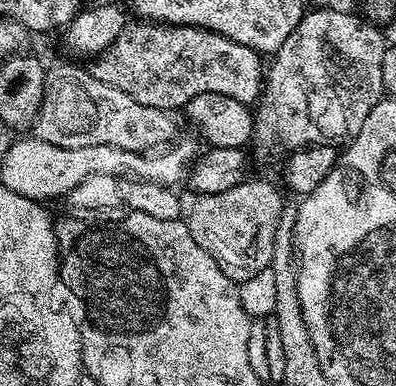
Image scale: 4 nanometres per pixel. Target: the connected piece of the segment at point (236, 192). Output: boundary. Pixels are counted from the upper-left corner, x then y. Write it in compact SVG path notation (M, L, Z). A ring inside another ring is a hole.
M250 177L224 193L198 195L195 200L194 208L188 211L192 237L200 249L207 251L219 263L229 279L240 284L275 262L274 242L278 239L278 222L282 219L282 195L268 180Z

